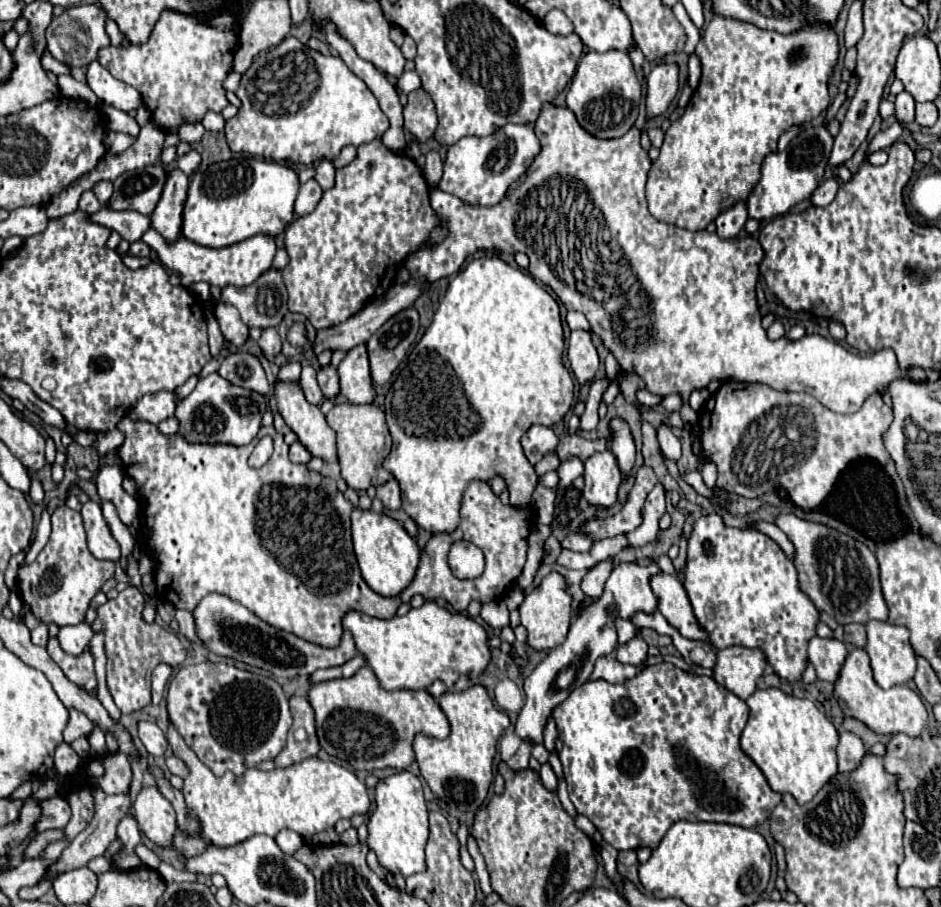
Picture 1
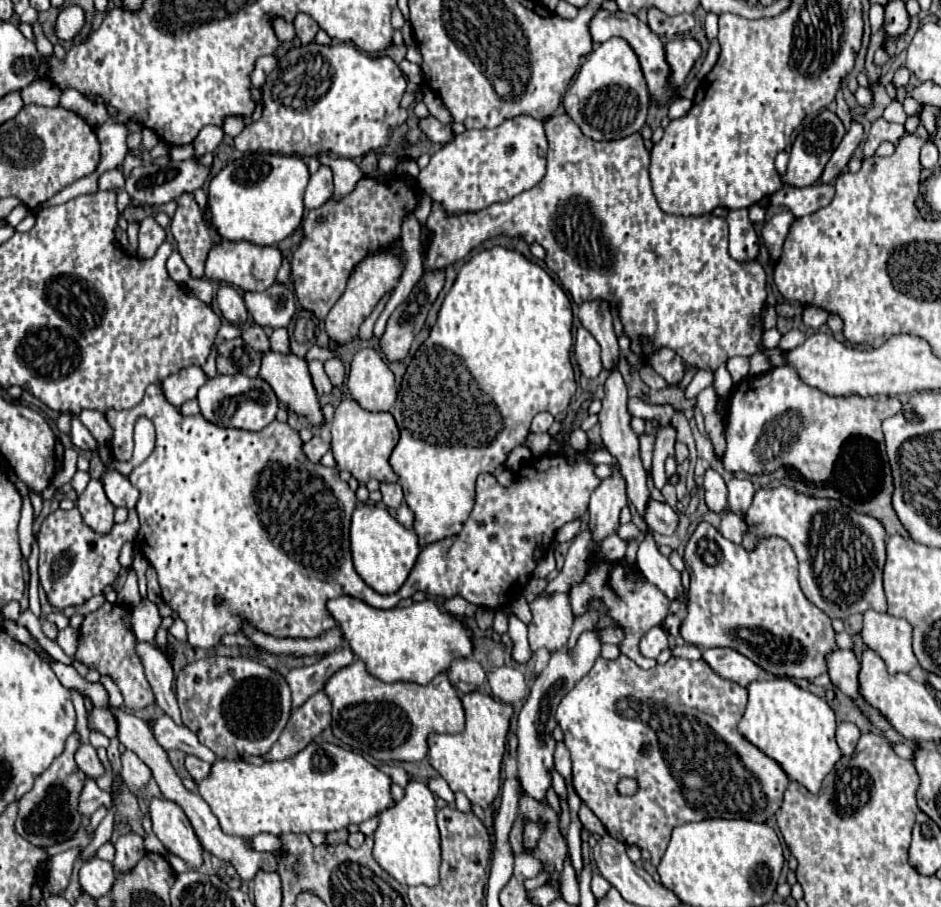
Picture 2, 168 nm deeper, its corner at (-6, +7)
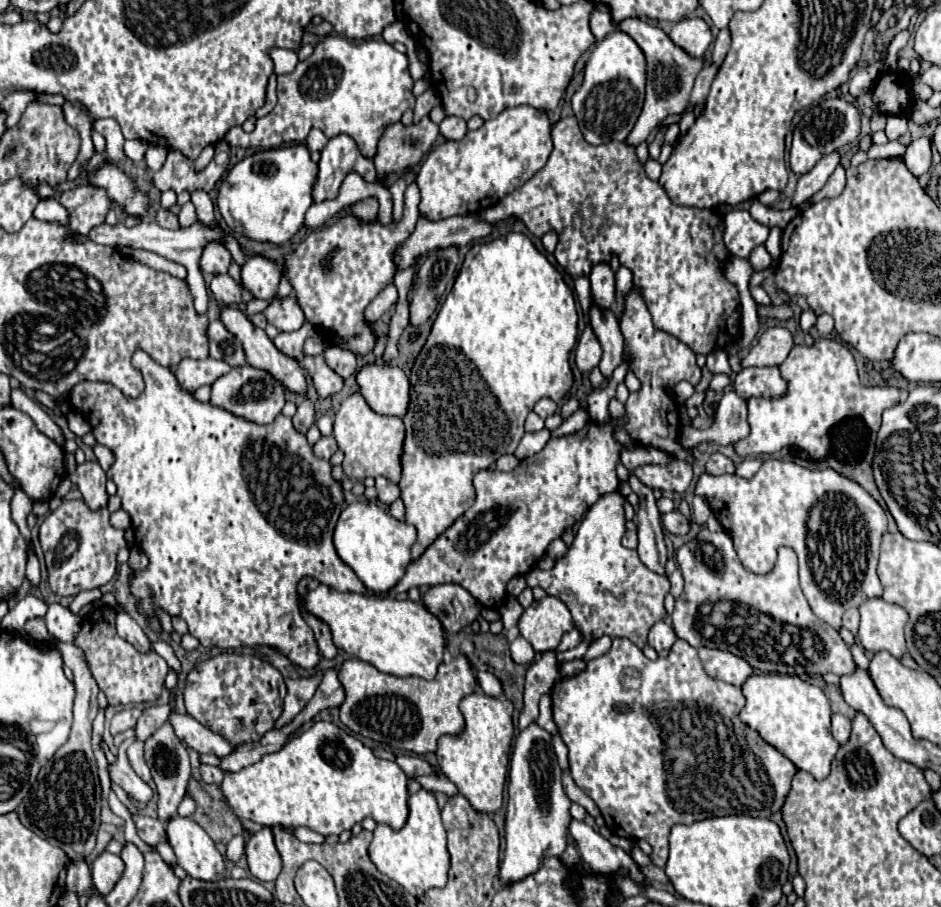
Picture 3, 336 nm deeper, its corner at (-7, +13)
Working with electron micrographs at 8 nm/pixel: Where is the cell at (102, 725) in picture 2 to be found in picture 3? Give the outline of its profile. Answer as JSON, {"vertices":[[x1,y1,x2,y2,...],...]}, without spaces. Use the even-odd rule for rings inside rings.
{"vertices":[[124,708,118,714,114,714,114,718,110,722,112,736,116,736,118,732,124,732,128,728,134,728,140,716,142,716,142,710,138,710,138,708]]}

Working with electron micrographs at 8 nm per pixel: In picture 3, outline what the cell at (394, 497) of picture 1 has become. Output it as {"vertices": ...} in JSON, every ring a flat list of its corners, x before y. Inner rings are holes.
{"vertices":[[384,476,376,478,376,490,378,490,378,500,382,504,392,504,394,500,400,498,400,488,396,484,392,484,390,480,386,480]]}

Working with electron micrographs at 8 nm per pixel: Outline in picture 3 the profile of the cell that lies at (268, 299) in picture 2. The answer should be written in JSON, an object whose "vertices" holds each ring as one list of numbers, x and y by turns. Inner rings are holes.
{"vertices":[[294,296,272,300,272,304,264,310,266,320,274,324,280,332,294,332,304,324,304,314,300,312,300,306,296,304]]}

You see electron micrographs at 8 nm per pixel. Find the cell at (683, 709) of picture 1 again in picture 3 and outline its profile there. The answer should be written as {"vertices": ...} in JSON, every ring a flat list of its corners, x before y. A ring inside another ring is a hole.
{"vertices":[[614,638,612,640,612,648,608,654,594,658,586,664,586,668,582,672,578,672,576,676,564,676,560,678,552,692,552,714,554,714,554,722,558,726,558,732,564,740,564,744,568,746,568,762,570,762,570,774,574,778,574,782,588,794,592,796,592,800,596,802,596,806,600,808,606,826,610,828,612,834,628,838,628,840,638,840,644,838,650,842,652,846,652,862,660,868,666,866,668,860,668,834,670,828,674,824,692,824,698,820,706,820,706,818,714,818,714,816,730,816,730,814,746,814,746,816,756,816,756,818,770,818,772,814,780,812,788,792,790,792,790,782,794,778,794,774,798,772,798,768,786,758,782,756,776,748,772,748,768,742,764,742,758,732,750,730,740,718,740,710,744,708,744,694,738,686,732,684,724,684,720,680,712,680,700,660,698,660,698,650,694,646,690,646,686,640,676,640,676,644,672,646,670,654,666,658,658,658,658,660,648,660,640,648,636,648,636,644,632,644,628,638]]}

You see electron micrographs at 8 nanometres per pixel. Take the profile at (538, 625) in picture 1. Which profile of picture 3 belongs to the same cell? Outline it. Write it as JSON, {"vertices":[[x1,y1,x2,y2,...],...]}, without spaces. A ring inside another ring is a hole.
{"vertices":[[546,596,528,606,518,622,520,636,526,638,536,652,554,650,562,636,574,628,574,620,562,600]]}

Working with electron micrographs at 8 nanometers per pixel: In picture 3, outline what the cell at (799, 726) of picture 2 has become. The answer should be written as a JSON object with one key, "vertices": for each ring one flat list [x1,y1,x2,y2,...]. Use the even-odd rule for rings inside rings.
{"vertices":[[752,674,742,692,746,706,740,712,740,720,784,754,798,770,810,772,816,780,824,780,830,774,830,764,840,748,830,734,830,704,818,686,812,686,798,676,790,674]]}

